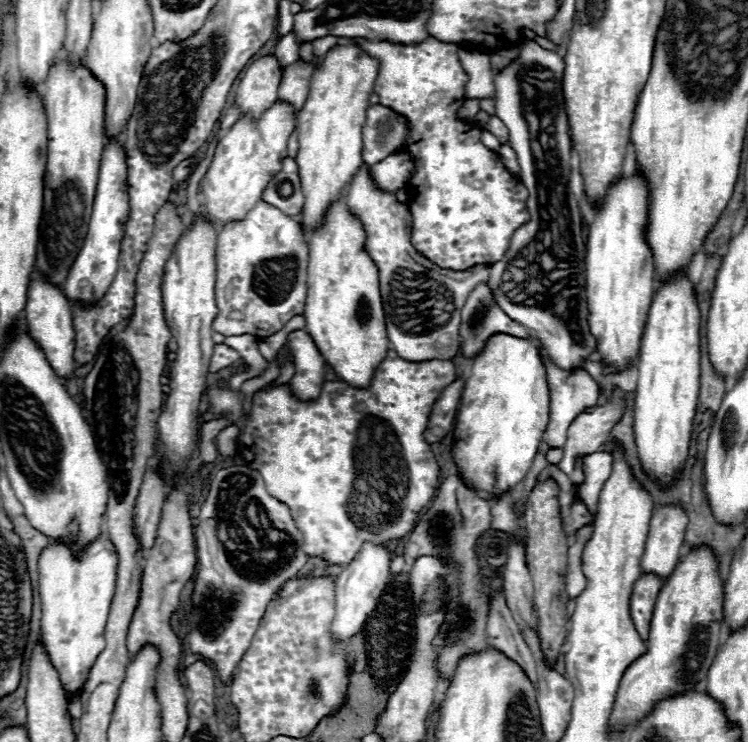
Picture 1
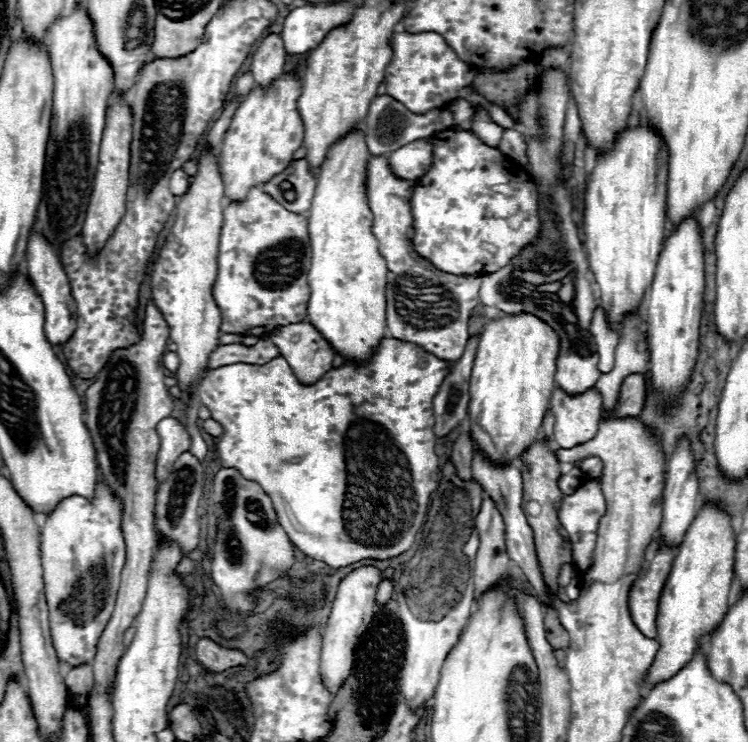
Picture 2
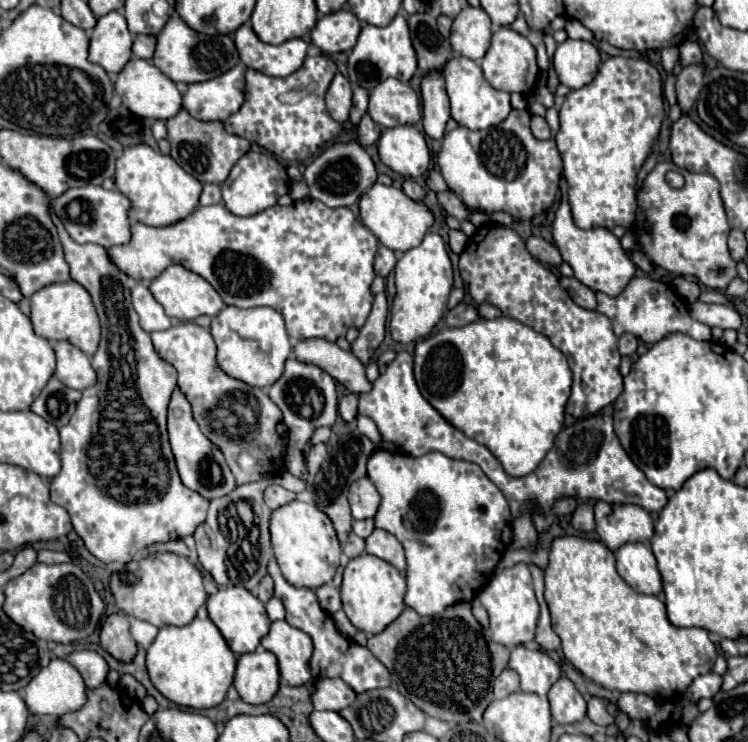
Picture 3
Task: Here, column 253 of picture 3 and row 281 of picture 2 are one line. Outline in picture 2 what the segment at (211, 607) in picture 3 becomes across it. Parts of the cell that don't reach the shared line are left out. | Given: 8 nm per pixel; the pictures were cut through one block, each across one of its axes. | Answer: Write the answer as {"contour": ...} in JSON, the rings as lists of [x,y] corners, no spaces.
{"contour":[[[646,124],[636,130],[626,130],[612,150],[596,158],[590,184],[584,198],[584,248],[588,252],[588,264],[598,286],[598,302],[606,312],[610,328],[624,324],[628,314],[636,314],[654,278],[658,254],[662,250],[662,238],[666,230],[666,178],[668,178],[668,150],[656,132]]]}

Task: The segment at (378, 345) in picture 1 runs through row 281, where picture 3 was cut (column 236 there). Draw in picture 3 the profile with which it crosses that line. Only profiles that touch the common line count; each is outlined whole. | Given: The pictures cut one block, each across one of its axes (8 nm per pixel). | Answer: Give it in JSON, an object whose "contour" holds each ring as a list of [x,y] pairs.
{"contour":[[[226,306],[218,316],[212,318],[210,332],[218,346],[218,366],[232,378],[246,382],[248,386],[266,388],[272,386],[284,372],[284,362],[290,356],[290,342],[284,328],[284,318],[272,308],[240,310]]]}

